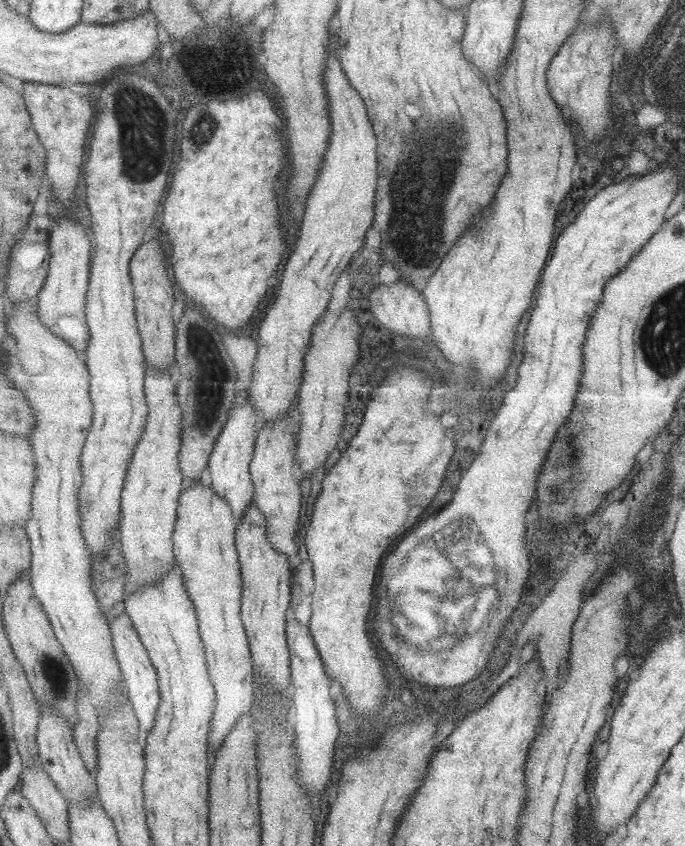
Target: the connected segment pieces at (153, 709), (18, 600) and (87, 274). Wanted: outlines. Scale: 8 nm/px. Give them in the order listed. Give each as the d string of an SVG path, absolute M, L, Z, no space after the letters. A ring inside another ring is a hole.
M123 611L114 619L109 619L112 629L113 642L116 647L116 654L122 674L129 688L129 698L136 710L137 718L140 723L140 732L142 736L147 736L157 724L157 711L160 708L161 688L160 675L157 668L153 665L145 643L141 640L132 618Z
M32 568L26 570L20 579L13 582L5 592L4 619L13 652L24 667L40 706L51 707L59 718L65 718L71 724L71 730L75 730L77 722L81 722L81 716L77 710L77 701L81 692L79 676L69 655L65 653L60 639L57 638L47 611L35 594Z
M64 213L50 234L50 271L40 294L39 316L58 337L64 338L77 350L87 350L92 338L86 316L88 290L91 281L91 238L86 226L72 214Z

